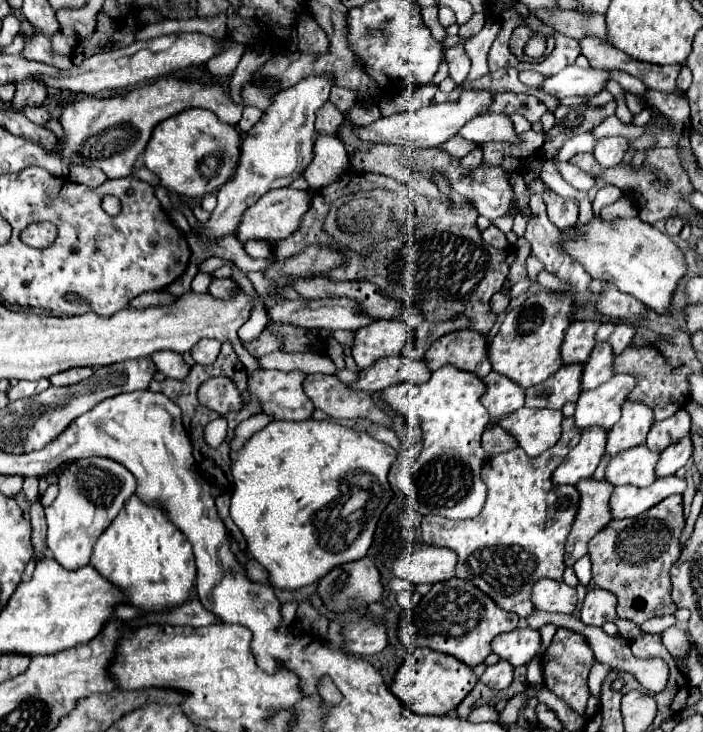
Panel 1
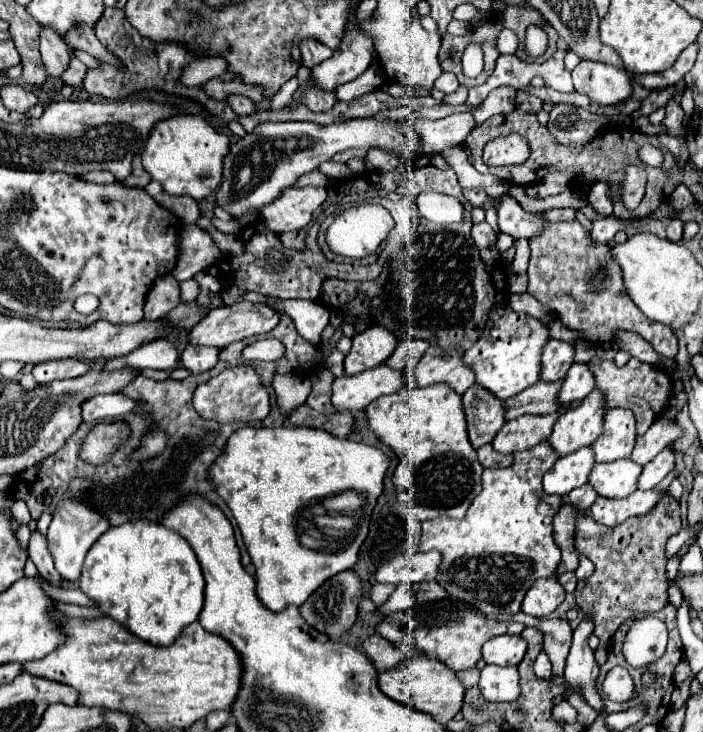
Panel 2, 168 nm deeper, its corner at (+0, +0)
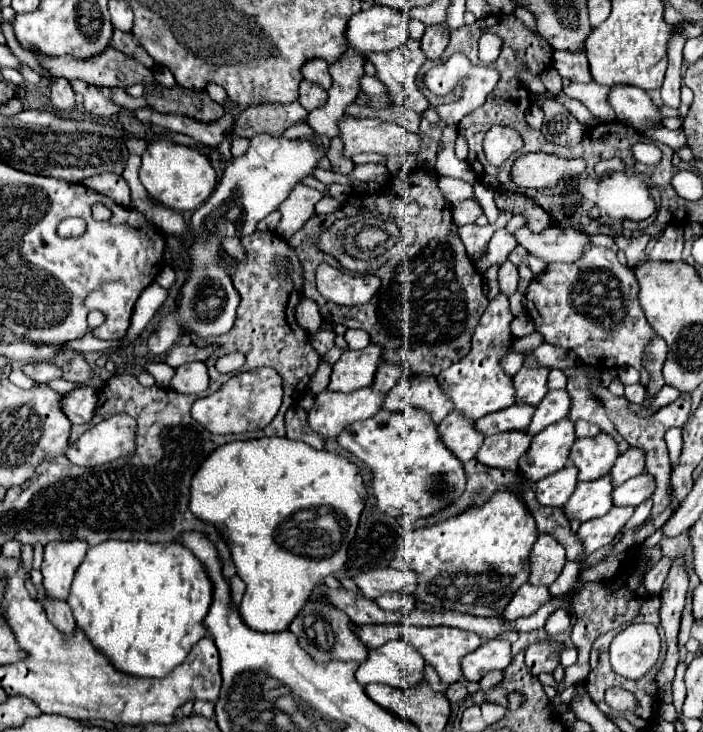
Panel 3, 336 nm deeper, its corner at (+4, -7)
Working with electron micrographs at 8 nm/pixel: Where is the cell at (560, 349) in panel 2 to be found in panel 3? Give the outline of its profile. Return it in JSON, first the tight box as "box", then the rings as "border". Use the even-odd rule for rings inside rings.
{"box":[513,366,549,404],"border":[[[521,366],[521,370],[513,376],[515,388],[517,388],[517,402],[527,402],[527,404],[539,404],[543,396],[549,392],[547,388],[547,376],[549,368],[537,366],[537,368],[527,368]]]}

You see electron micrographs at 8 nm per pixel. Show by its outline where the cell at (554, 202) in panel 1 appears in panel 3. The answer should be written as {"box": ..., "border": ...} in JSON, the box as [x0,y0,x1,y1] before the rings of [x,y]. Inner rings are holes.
{"box":[525,246,655,386],"border":[[[587,246],[587,252],[575,264],[547,264],[543,272],[535,274],[525,296],[535,330],[543,334],[547,344],[573,350],[585,364],[603,370],[633,366],[641,374],[641,384],[647,386],[651,376],[643,368],[643,348],[647,348],[655,330],[647,324],[639,306],[633,272],[619,264],[613,250]]]}

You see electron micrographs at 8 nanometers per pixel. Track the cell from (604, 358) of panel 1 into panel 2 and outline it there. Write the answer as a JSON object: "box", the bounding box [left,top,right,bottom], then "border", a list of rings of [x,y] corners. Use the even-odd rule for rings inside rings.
{"box":[557,363,595,407],"border":[[[585,363],[571,365],[567,377],[563,379],[563,385],[557,393],[557,401],[561,407],[567,407],[573,401],[583,401],[593,389],[595,379],[591,377],[591,369]]]}

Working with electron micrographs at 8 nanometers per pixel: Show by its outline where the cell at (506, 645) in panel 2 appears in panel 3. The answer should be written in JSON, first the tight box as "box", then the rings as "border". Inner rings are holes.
{"box":[463,638,513,682],"border":[[[495,638],[481,644],[475,652],[463,658],[463,676],[479,682],[491,670],[505,670],[513,660],[511,644],[505,638]]]}

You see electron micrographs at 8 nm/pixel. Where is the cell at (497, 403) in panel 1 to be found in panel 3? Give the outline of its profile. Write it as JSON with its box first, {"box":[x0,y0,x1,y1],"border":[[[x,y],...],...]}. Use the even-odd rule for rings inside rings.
{"box":[439,410,485,462],"border":[[[451,410],[439,424],[439,436],[443,444],[461,460],[467,462],[475,458],[479,448],[483,446],[485,436],[475,428],[475,420],[467,420],[459,416],[459,412]]]}

